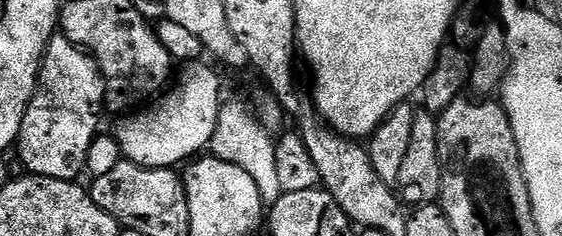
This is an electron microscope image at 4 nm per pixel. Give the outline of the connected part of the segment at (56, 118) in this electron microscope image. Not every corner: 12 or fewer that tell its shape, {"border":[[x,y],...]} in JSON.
{"border":[[62,32],[21,124],[24,171],[76,181],[100,133],[103,74]]}

